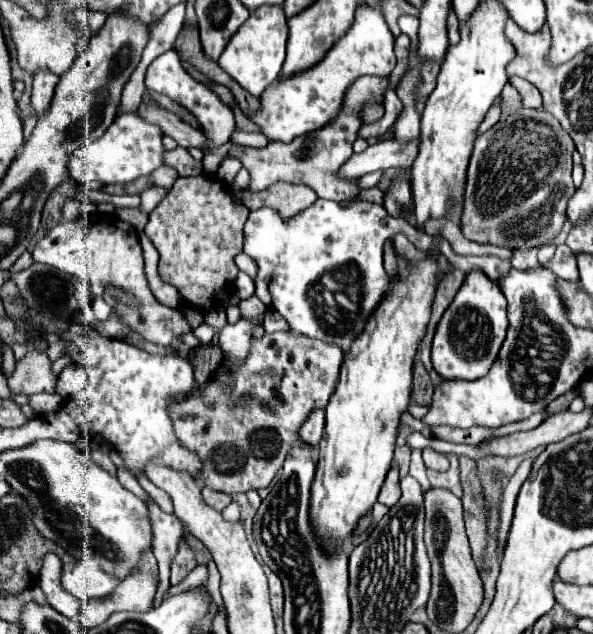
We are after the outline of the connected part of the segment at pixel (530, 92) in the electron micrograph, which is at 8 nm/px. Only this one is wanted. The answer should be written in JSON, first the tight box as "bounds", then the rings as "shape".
{"bounds":[510,78,542,108],"shape":[[[510,78],[510,82],[512,82],[512,84],[516,86],[516,90],[522,94],[526,108],[540,108],[540,106],[542,106],[542,96],[540,96],[540,92],[538,92],[530,82],[526,82],[526,80],[522,80],[522,78]]]}

